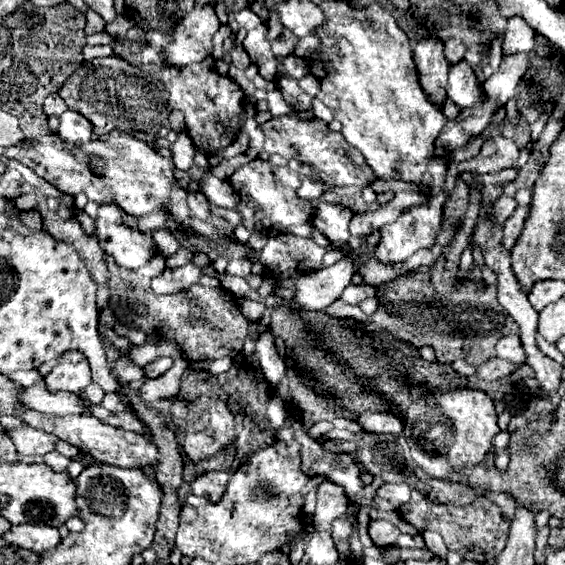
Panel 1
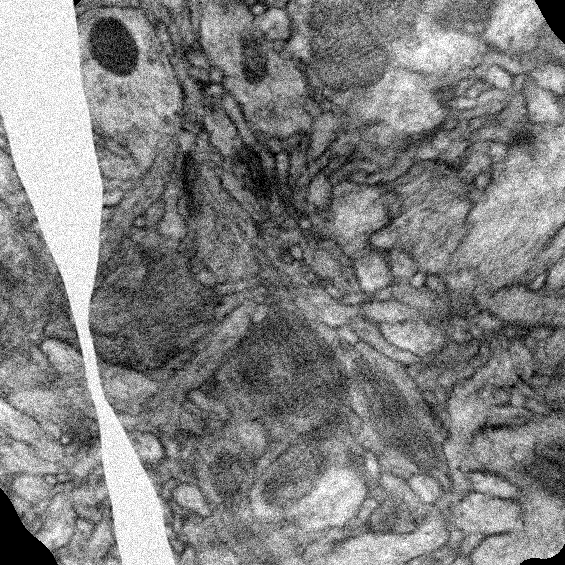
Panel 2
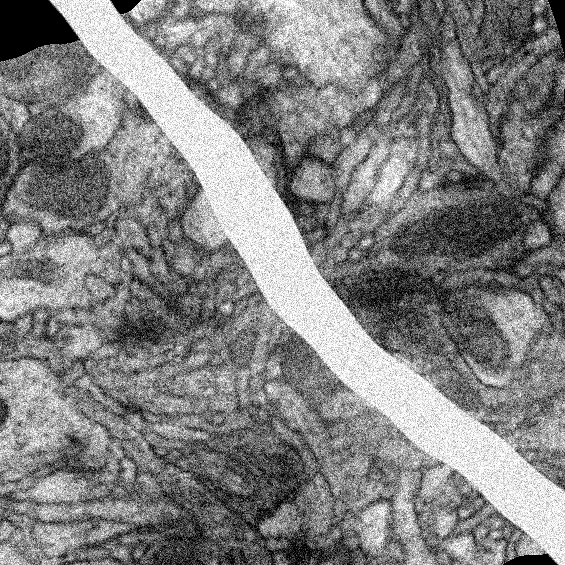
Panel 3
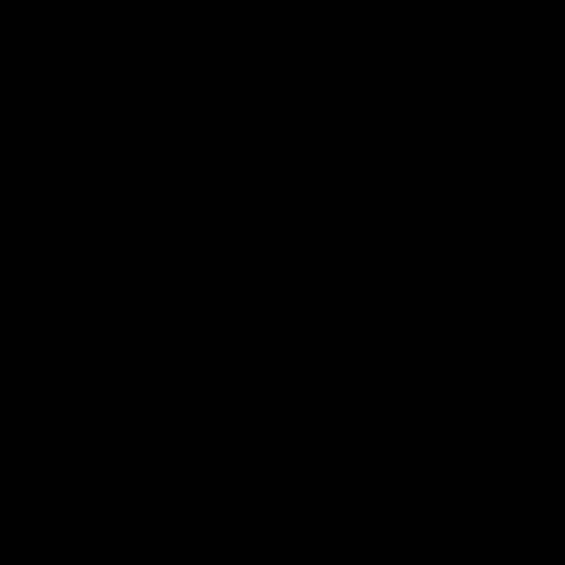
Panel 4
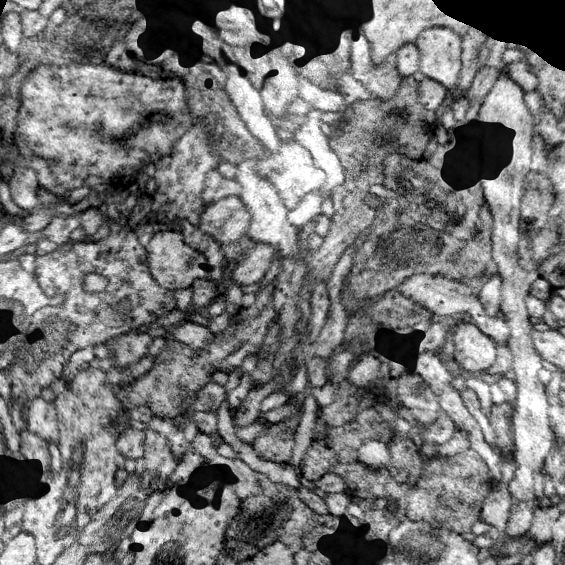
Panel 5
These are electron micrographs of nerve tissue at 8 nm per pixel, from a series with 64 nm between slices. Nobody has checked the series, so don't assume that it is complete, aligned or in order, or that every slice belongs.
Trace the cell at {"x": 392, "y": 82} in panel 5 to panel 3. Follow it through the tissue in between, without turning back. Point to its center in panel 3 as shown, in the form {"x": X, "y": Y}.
{"x": 521, "y": 153}

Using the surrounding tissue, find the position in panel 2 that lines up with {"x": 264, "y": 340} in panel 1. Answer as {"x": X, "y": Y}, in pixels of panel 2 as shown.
{"x": 255, "y": 298}

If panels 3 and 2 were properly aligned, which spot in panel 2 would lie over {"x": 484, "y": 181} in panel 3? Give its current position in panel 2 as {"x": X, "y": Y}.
{"x": 442, "y": 426}

